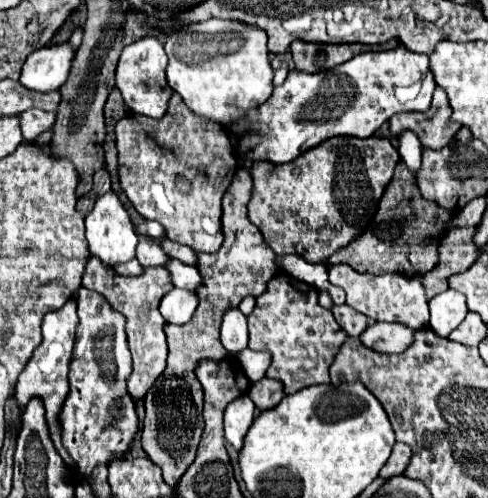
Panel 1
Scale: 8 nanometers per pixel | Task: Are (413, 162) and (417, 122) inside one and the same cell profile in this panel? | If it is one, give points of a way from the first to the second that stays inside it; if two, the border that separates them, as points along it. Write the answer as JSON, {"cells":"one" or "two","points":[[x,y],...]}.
{"cells":"two","points":[[398,138],[400,137],[400,134],[406,133],[408,130],[411,130],[419,138],[419,141],[421,142],[421,145],[424,148]]}

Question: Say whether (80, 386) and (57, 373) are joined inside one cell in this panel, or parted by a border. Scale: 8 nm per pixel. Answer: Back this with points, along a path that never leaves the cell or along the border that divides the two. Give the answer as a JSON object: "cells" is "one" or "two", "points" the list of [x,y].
{"cells":"two","points":[[78,323],[72,359],[69,363],[68,380],[70,391],[58,414],[61,437]]}

